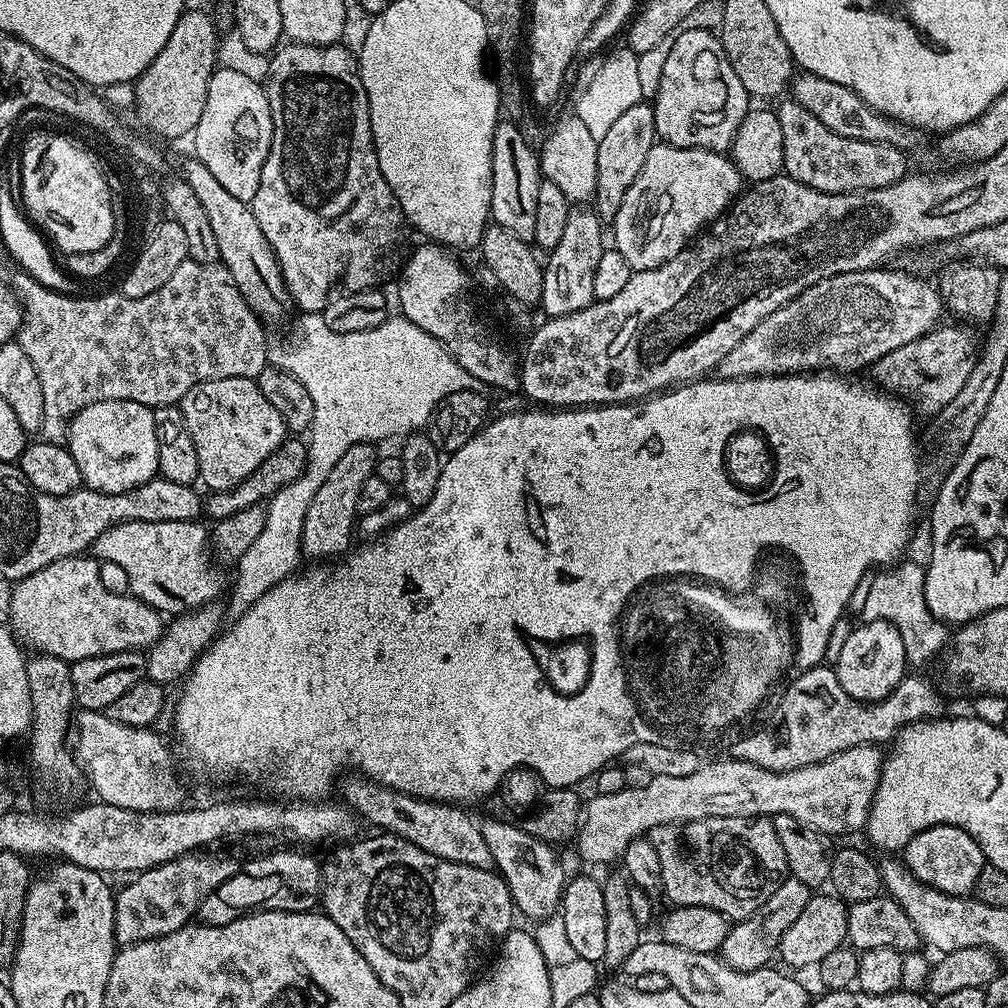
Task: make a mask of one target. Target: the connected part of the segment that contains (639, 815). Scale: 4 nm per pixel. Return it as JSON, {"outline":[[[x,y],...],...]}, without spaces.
{"outline":[[[859,744],[814,766],[802,766],[798,770],[785,772],[771,772],[745,760],[727,759],[716,760],[713,764],[701,763],[696,772],[682,777],[653,776],[650,786],[642,786],[642,790],[624,787],[620,793],[593,795],[593,800],[589,804],[587,801],[580,813],[580,823],[574,837],[577,854],[588,864],[619,861],[632,843],[641,839],[650,829],[663,824],[685,824],[702,818],[771,818],[778,814],[790,814],[790,818],[798,818],[798,822],[821,834],[833,832],[834,835],[840,836],[843,832],[856,832],[859,828],[861,831],[867,825],[872,799],[878,790],[880,768],[884,765],[881,749],[870,744]]]}

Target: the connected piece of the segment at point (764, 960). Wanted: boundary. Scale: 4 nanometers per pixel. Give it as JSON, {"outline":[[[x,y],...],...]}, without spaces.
{"outline":[[[785,876],[778,890],[774,890],[772,897],[757,912],[729,927],[722,949],[723,962],[735,971],[754,971],[771,965],[777,955],[782,934],[786,934],[790,925],[802,915],[802,910],[806,910],[806,902],[810,902],[813,894],[813,889],[808,888],[806,882],[797,876]]]}

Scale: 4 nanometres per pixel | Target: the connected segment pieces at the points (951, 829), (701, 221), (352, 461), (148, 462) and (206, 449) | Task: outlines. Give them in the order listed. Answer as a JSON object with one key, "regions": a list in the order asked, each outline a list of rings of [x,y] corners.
{"regions":[[[[939,824],[922,830],[902,850],[906,867],[926,886],[951,896],[967,897],[975,889],[978,874],[982,874],[986,863],[982,850],[966,830],[949,824]]],[[[658,142],[646,154],[646,163],[634,186],[626,190],[622,206],[616,219],[611,221],[614,247],[620,251],[622,258],[632,267],[633,272],[645,272],[663,264],[669,264],[682,249],[687,248],[711,225],[729,211],[730,205],[741,195],[742,177],[740,171],[727,155],[709,152],[706,148],[675,148],[673,144]]],[[[361,442],[359,444],[355,444],[354,446],[350,446],[350,450],[346,450],[346,454],[342,454],[342,458],[338,458],[338,463],[334,466],[334,470],[330,470],[330,474],[327,476],[326,482],[322,482],[322,486],[318,486],[318,494],[314,494],[314,498],[310,502],[310,510],[306,510],[306,522],[302,526],[302,542],[300,543],[300,550],[305,557],[313,556],[313,558],[316,559],[313,561],[324,562],[327,561],[324,560],[327,558],[327,556],[336,556],[335,558],[343,557],[345,553],[347,553],[349,549],[353,547],[352,532],[354,536],[354,529],[358,524],[358,513],[356,510],[356,507],[358,506],[358,494],[362,494],[362,486],[376,471],[376,464],[378,461],[378,453],[376,454],[376,448],[377,445],[372,442]]],[[[107,400],[106,402],[94,402],[94,406],[86,406],[82,411],[77,412],[72,418],[72,423],[68,426],[68,439],[66,441],[68,452],[78,462],[80,479],[83,487],[90,488],[94,492],[102,494],[122,494],[150,482],[158,473],[158,434],[154,426],[154,411],[145,404],[139,404],[133,400]]],[[[246,376],[198,382],[180,399],[178,406],[198,450],[199,483],[213,493],[230,492],[248,475],[258,472],[266,458],[281,448],[286,439],[282,414],[266,402],[255,379]]]]}

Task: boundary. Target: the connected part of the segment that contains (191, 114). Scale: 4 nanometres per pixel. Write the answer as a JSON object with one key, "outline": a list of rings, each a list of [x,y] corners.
{"outline":[[[186,10],[178,18],[166,46],[150,62],[150,66],[135,81],[136,116],[158,136],[176,140],[179,136],[195,133],[198,118],[206,106],[208,80],[218,67],[216,47],[221,37],[216,30],[216,21],[204,12]]]}

